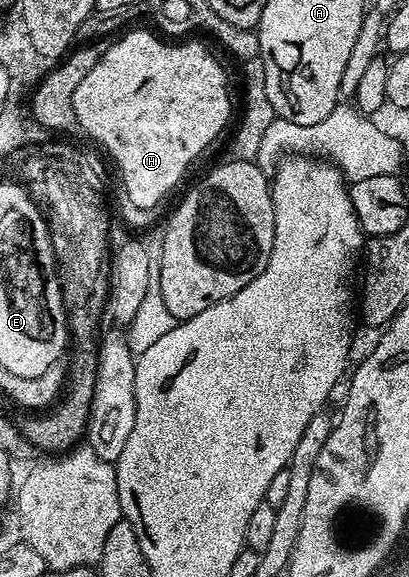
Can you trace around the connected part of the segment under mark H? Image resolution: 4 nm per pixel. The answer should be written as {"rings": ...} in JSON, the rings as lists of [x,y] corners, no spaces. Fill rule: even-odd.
{"rings":[[[129,31],[119,34],[113,40],[115,43],[110,48],[107,46],[103,50],[100,61],[96,61],[96,66],[84,76],[84,81],[80,81],[80,86],[76,89],[76,97],[72,97],[72,105],[76,109],[76,121],[79,128],[83,132],[86,130],[114,158],[113,166],[115,168],[125,169],[128,193],[134,194],[135,201],[153,201],[153,199],[158,199],[160,193],[169,196],[172,191],[170,187],[176,186],[185,177],[190,162],[225,129],[226,122],[230,119],[230,91],[226,88],[225,69],[214,60],[213,53],[205,51],[200,44],[180,43],[184,41],[168,41],[172,43],[165,43],[164,40],[157,39],[150,31]]]}

